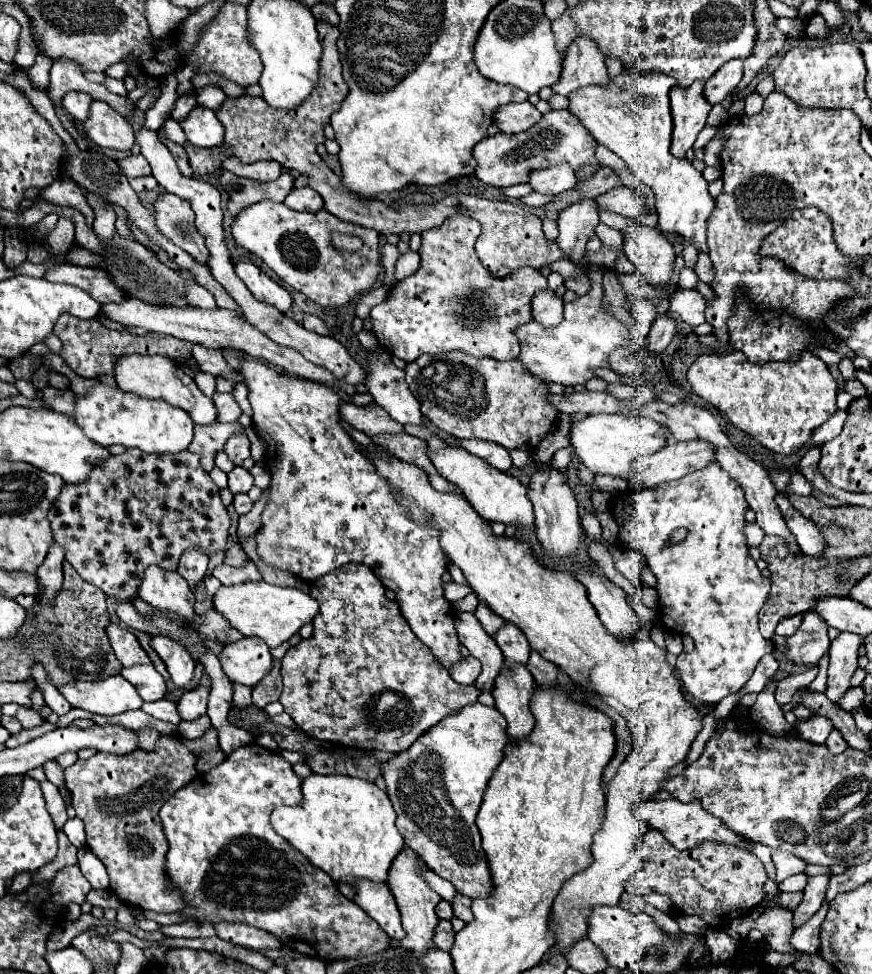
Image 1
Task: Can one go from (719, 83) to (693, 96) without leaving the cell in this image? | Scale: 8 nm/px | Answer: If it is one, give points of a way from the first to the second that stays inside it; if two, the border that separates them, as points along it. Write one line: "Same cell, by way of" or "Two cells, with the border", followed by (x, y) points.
Two cells, with the border (704, 82), (703, 95), (707, 98), (707, 101), (711, 102), (712, 106)

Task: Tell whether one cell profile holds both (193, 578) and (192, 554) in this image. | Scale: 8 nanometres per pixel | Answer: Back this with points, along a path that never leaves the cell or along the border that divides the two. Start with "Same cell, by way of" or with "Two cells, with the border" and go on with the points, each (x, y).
Same cell, by way of (196, 577), (200, 567)

